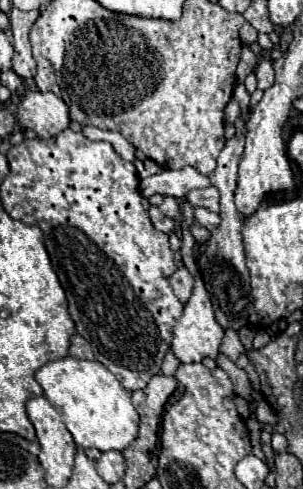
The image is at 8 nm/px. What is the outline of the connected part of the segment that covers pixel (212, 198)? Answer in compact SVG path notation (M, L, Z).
M215 187L193 189L185 197L193 207L207 207L209 211L219 211L219 191Z

